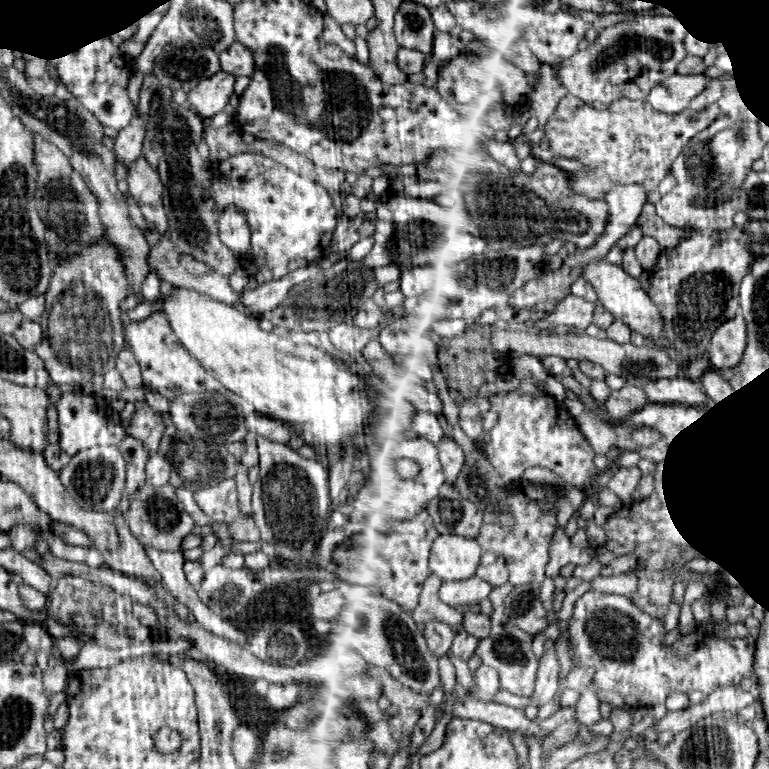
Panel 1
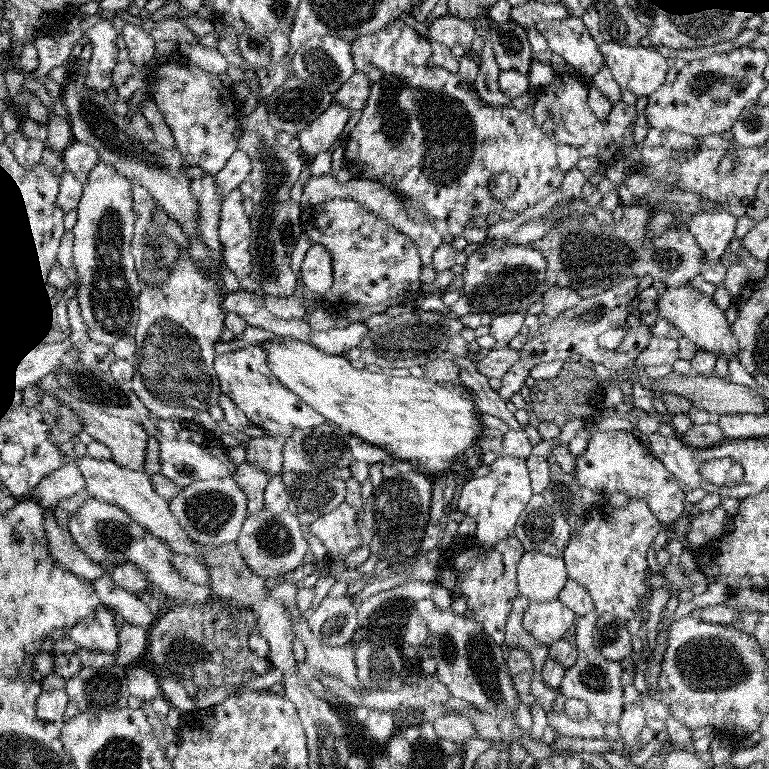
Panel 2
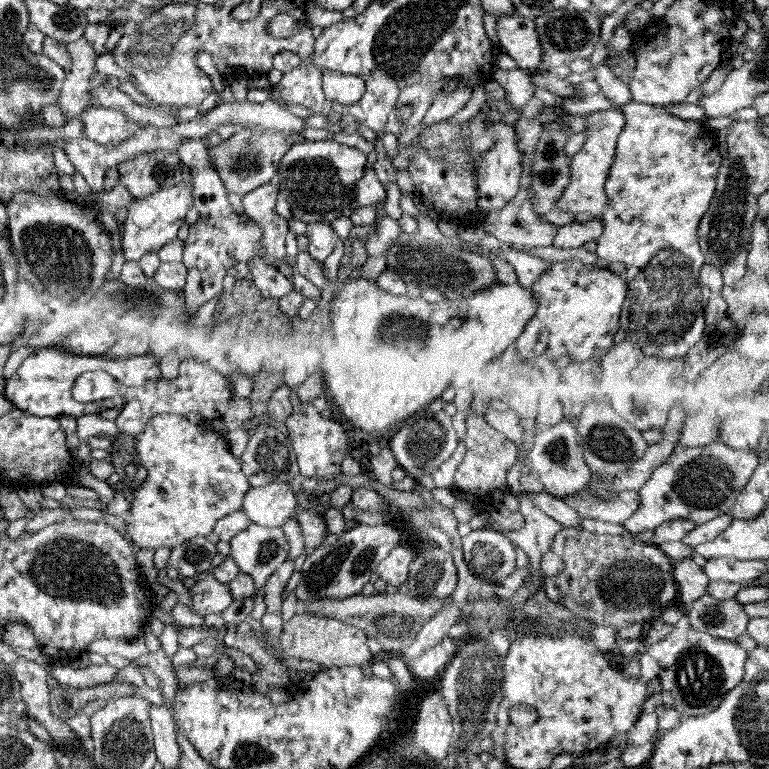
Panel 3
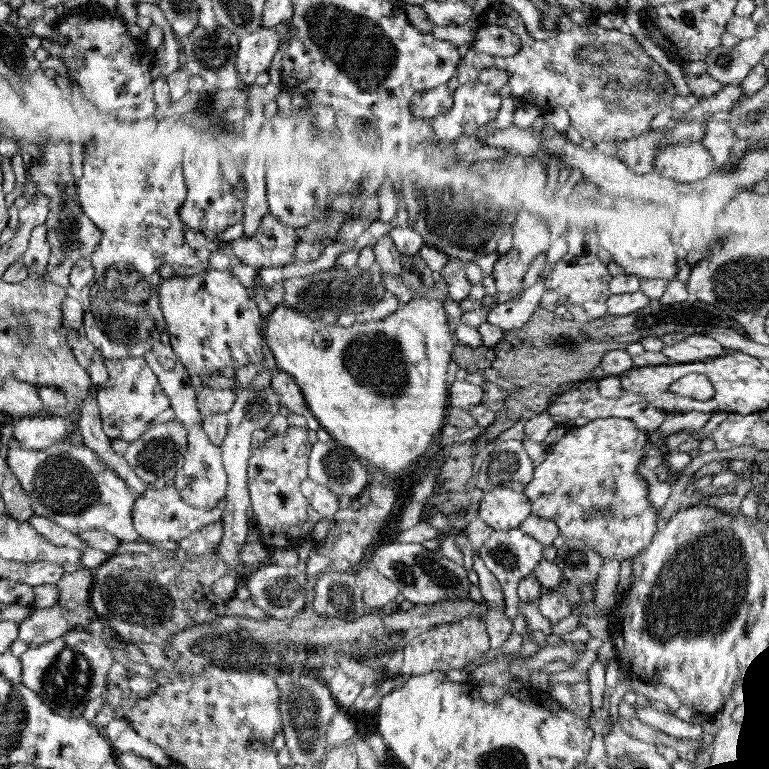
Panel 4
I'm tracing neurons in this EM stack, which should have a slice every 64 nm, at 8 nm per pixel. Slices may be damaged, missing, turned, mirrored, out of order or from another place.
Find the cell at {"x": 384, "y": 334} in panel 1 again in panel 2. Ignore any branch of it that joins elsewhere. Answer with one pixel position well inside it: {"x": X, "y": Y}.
{"x": 494, "y": 365}

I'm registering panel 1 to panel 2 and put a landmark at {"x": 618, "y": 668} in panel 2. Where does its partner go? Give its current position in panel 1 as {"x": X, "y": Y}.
{"x": 528, "y": 637}

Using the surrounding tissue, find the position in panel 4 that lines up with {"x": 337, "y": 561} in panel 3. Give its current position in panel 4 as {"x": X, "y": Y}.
{"x": 436, "y": 575}

